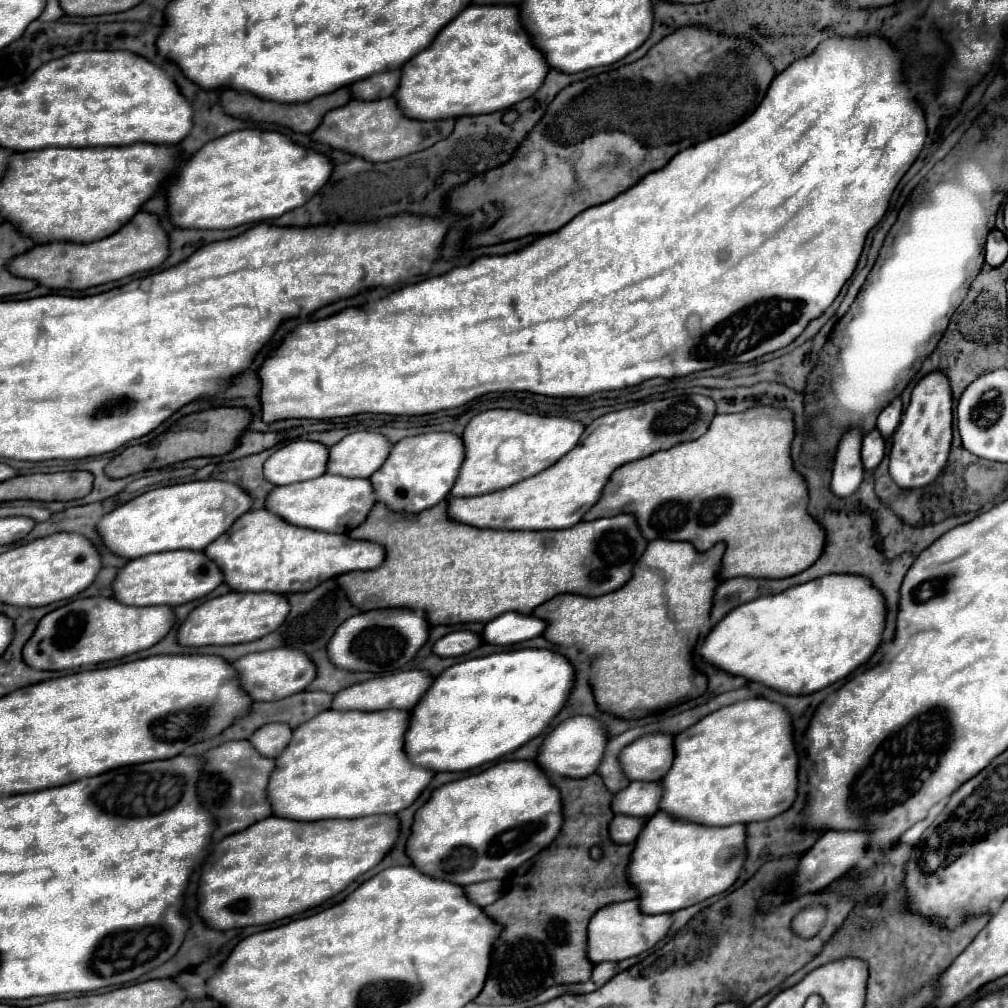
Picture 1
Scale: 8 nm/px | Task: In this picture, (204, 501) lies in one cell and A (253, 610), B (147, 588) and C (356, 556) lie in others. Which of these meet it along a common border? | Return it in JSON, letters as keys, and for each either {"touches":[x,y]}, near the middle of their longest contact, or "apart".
{"A":"apart","B":{"touches":[165,551]},"C":{"touches":[227,529]}}

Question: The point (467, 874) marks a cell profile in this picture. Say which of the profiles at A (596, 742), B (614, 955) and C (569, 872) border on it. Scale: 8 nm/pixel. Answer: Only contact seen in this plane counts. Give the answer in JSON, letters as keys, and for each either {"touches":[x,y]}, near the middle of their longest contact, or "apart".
{"A":{"touches":[542,768]},"B":"apart","C":{"touches":[563,818]}}

